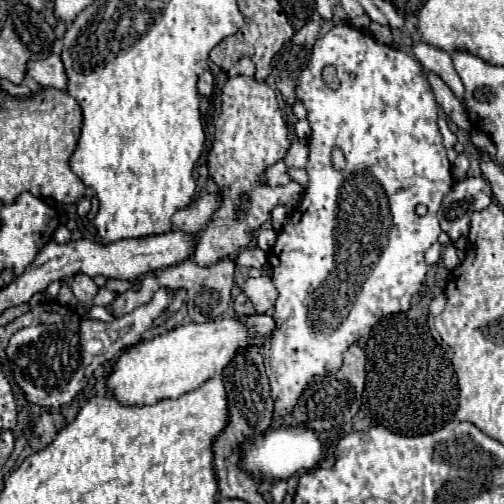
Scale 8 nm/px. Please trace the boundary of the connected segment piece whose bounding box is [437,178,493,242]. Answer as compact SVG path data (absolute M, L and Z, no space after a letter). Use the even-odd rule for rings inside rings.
M465 178L455 182L437 212L441 230L447 232L453 242L459 236L467 236L471 214L485 210L491 202L493 192L485 178Z

